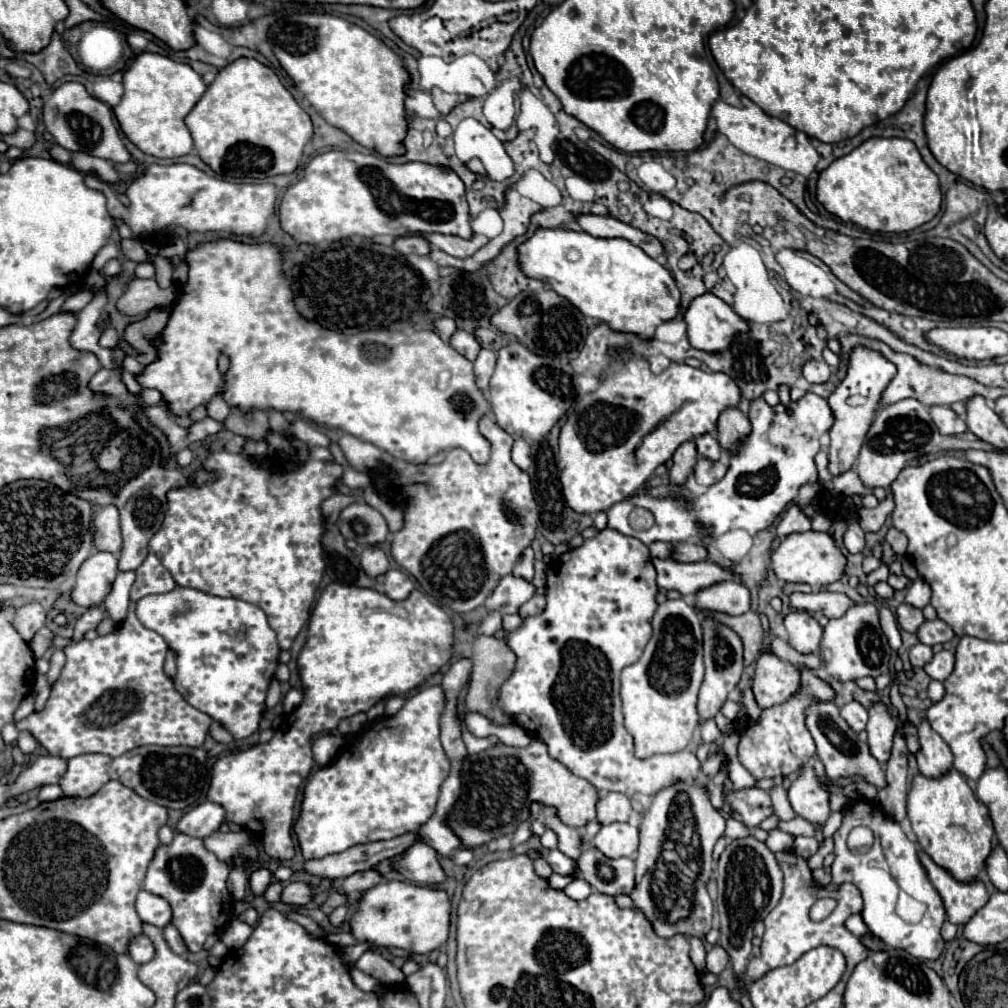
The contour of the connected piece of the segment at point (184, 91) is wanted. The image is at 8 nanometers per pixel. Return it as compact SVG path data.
M141 53L123 75L123 87L125 95L113 113L133 145L161 159L173 159L193 151L193 139L183 119L207 91L207 85L189 65L159 53Z

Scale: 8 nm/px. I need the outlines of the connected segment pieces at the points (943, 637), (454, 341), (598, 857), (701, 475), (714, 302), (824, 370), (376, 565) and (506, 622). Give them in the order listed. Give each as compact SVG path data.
M935 619L935 621L925 621L925 623L919 627L917 637L919 637L921 643L933 647L933 645L937 645L937 643L947 643L947 641L951 641L951 639L955 637L955 633L953 633L953 629L951 629L945 621Z
M455 331L455 335L451 337L451 347L457 351L457 353L461 353L465 359L469 359L469 361L475 361L475 357L477 357L477 353L481 351L481 345L477 343L477 339L471 335L471 333L467 333L467 331Z
M583 843L577 865L579 865L583 879L595 891L603 895L611 895L611 897L631 895L635 887L635 881L633 881L635 861L633 859L627 859L627 857L607 859L595 847L589 847Z
M699 459L695 465L695 479L699 485L713 485L717 481L721 481L727 473L727 465L723 461L707 461L707 459Z
M713 293L697 297L685 313L687 337L695 349L721 355L731 347L737 333L747 333L749 325L725 301Z
M809 361L803 367L803 377L809 383L827 383L831 377L831 367L825 361Z
M371 545L361 553L361 567L369 577L377 577L389 569L389 559L379 545Z
M513 613L513 615L503 615L503 631L505 635L509 635L511 631L519 629L523 625L523 617L519 613Z

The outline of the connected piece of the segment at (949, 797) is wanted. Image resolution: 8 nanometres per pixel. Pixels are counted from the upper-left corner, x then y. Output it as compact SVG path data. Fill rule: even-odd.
M951 769L939 779L915 775L907 797L907 817L915 831L917 843L951 877L961 883L971 883L977 879L979 871L985 869L987 857L993 851L995 831L987 807L975 797L967 779L959 771Z

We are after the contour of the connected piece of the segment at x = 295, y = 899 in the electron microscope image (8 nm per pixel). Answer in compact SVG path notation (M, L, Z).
M299 881L289 883L285 885L279 901L285 905L293 905L293 907L305 907L311 901L311 889L307 883L299 883Z

